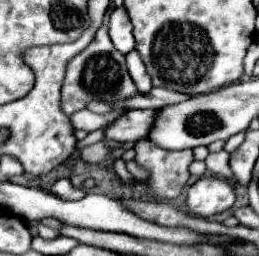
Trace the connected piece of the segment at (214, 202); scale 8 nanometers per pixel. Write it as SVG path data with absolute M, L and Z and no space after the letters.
M204 176L188 188L186 212L208 218L208 216L230 210L234 200L236 200L236 196L226 180L214 178L214 176Z

